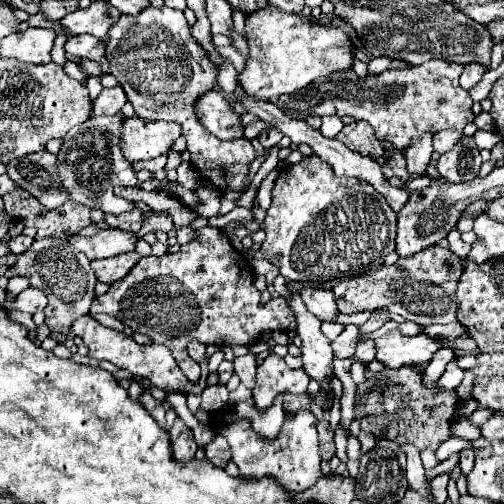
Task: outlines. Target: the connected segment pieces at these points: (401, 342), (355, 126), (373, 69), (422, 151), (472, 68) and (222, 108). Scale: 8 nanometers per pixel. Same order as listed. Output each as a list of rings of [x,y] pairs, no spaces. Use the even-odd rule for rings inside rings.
[[[393,330],[375,340],[375,350],[377,350],[375,360],[385,364],[385,368],[399,368],[411,364],[423,370],[439,348],[441,344],[429,338],[427,334],[403,336],[401,332]]]
[[[353,122],[349,126],[343,126],[343,130],[337,134],[337,140],[353,152],[361,152],[371,158],[381,158],[385,154],[383,144],[375,138],[373,128],[367,122]]]
[[[373,58],[369,62],[369,72],[367,74],[379,74],[379,72],[387,72],[393,68],[407,68],[407,62],[401,60],[391,60],[391,58]]]
[[[425,134],[421,136],[419,140],[415,140],[407,152],[405,152],[405,160],[407,160],[407,172],[417,178],[417,176],[423,176],[427,166],[429,166],[429,160],[431,160],[431,154],[433,154],[433,146],[431,146],[431,134]]]
[[[465,64],[465,70],[463,70],[463,74],[461,74],[461,84],[463,84],[463,88],[465,88],[465,90],[473,88],[473,86],[481,80],[483,74],[485,74],[485,70],[481,68],[481,64]]]
[[[205,92],[195,102],[195,114],[199,116],[199,122],[219,140],[243,138],[241,118],[239,114],[233,114],[229,102],[221,96],[221,92]]]

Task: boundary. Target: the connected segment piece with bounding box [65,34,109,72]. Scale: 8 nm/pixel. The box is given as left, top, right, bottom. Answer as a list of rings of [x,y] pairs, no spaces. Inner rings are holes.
[[[83,34],[83,36],[71,36],[65,42],[65,52],[71,56],[81,56],[81,58],[89,58],[95,60],[99,64],[103,64],[103,70],[109,72],[107,68],[107,58],[105,58],[105,46],[97,42],[97,38]]]

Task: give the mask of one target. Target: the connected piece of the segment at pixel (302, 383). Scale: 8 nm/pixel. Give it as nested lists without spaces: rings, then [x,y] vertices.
[[[277,354],[267,356],[256,371],[256,382],[252,389],[257,408],[269,408],[277,394],[281,392],[305,392],[309,384],[307,372],[303,368],[293,370]]]

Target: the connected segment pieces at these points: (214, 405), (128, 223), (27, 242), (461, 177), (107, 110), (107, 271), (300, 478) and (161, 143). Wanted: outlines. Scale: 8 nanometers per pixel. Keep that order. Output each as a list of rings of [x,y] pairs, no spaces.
[[[215,384],[215,386],[207,386],[201,394],[201,408],[207,412],[207,414],[213,414],[213,412],[219,412],[225,404],[227,404],[227,396],[229,396],[229,390],[225,384]]]
[[[133,208],[131,212],[119,214],[119,216],[105,214],[105,224],[111,226],[111,228],[121,228],[121,230],[129,230],[129,232],[139,232],[141,226],[143,226],[143,222],[145,222],[151,214],[167,216],[167,218],[169,218],[169,212],[143,212],[143,210],[139,210],[139,208]]]
[[[19,234],[19,236],[11,238],[9,250],[11,250],[11,254],[23,254],[23,252],[27,252],[27,248],[31,248],[31,244],[33,244],[33,238]]]
[[[461,136],[461,140],[437,160],[437,170],[445,182],[467,182],[477,176],[481,168],[481,156],[475,142],[469,136]]]
[[[119,84],[115,88],[103,88],[101,94],[93,102],[93,116],[99,116],[99,114],[113,116],[123,108],[125,102],[127,102],[127,98],[125,98],[125,92]]]
[[[125,252],[123,256],[113,256],[113,258],[105,258],[105,260],[93,260],[91,268],[93,268],[99,282],[113,284],[113,282],[121,280],[139,260],[141,260],[141,254]]]
[[[309,409],[299,410],[295,416],[289,416],[281,428],[281,434],[273,442],[269,442],[261,436],[255,436],[255,432],[249,426],[249,420],[231,422],[229,432],[233,438],[237,438],[237,442],[231,444],[231,460],[239,466],[241,476],[247,476],[247,478],[273,476],[285,490],[289,490],[293,494],[303,492],[305,488],[313,486],[317,482],[317,478],[321,476],[321,468],[319,468],[321,458],[319,458],[315,416]]]
[[[133,116],[123,122],[121,150],[129,162],[151,160],[167,154],[179,136],[181,124],[177,122],[143,120],[139,116]]]

